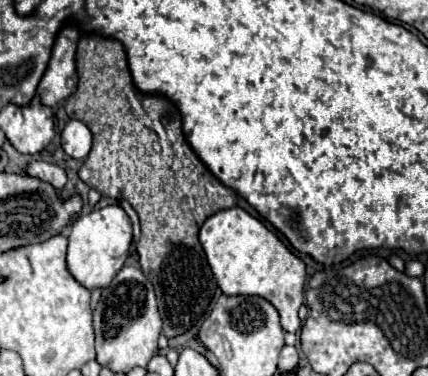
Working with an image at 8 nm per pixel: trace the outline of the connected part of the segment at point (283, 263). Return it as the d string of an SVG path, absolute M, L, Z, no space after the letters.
M231 207L205 219L199 229L199 241L205 249L215 281L225 295L259 295L279 311L281 327L287 333L301 331L297 311L305 301L305 263L295 257L275 233L241 207Z

